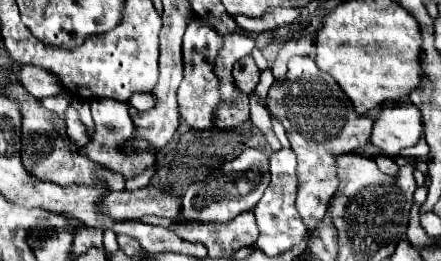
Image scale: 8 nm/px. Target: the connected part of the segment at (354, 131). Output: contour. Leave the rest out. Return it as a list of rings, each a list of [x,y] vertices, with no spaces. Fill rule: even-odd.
[[[313,67],[301,79],[273,83],[267,95],[267,107],[271,109],[273,117],[285,127],[291,149],[297,155],[297,209],[307,227],[315,229],[317,223],[325,219],[329,201],[339,187],[337,157],[341,157],[341,153],[351,153],[369,141],[373,119],[369,115],[357,115],[349,97],[345,97],[337,81]]]

